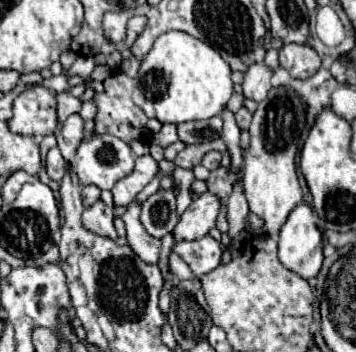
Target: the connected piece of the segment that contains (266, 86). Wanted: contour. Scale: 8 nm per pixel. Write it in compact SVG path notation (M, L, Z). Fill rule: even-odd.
M251 65L245 73L243 81L243 95L253 101L263 101L271 89L271 71L267 65Z

